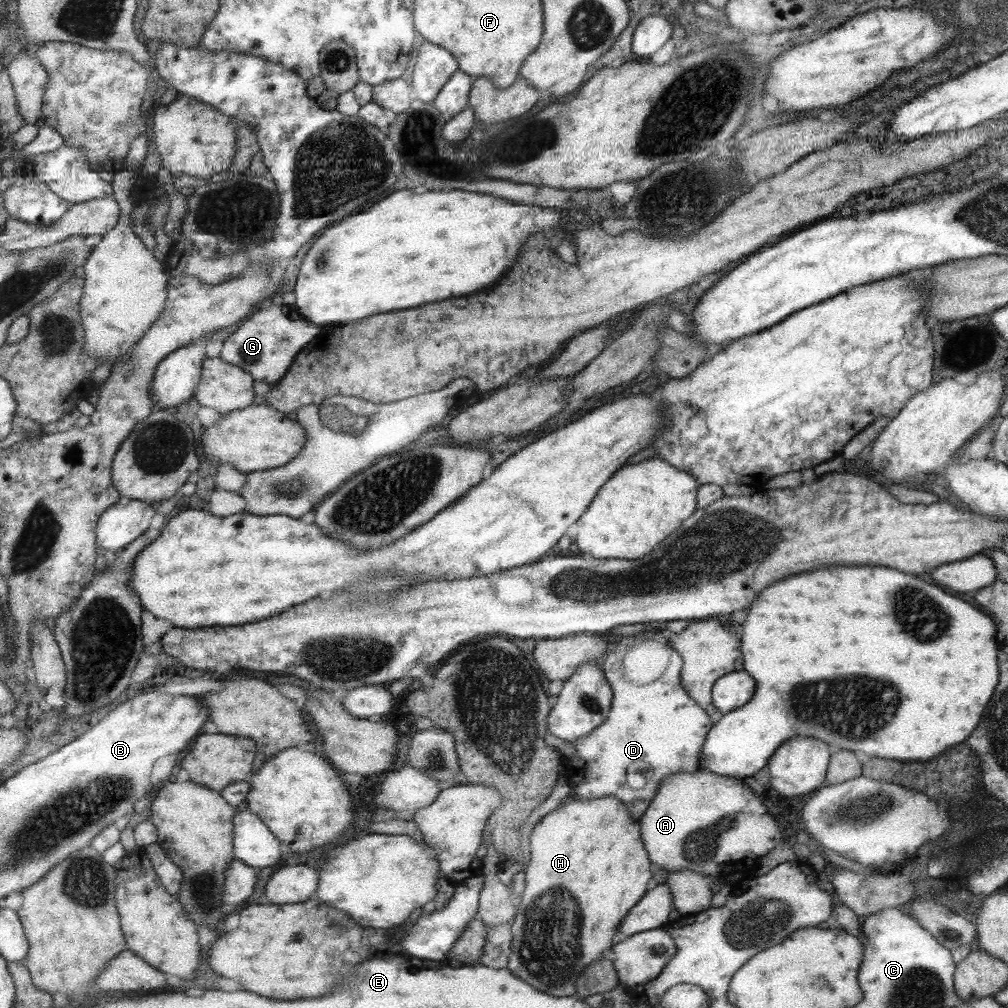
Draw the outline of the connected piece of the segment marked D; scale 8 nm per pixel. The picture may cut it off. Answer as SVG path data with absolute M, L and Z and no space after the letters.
M661 630L643 632L634 636L622 637L623 640L609 645L608 652L599 661L604 671L604 677L612 689L612 705L603 724L585 737L573 742L573 757L567 760L566 779L570 785L570 793L575 800L591 801L595 798L614 796L623 803L625 811L638 820L648 809L656 794L657 783L667 776L681 774L681 772L695 772L700 769L701 748L709 729L715 725L711 718L689 696L680 685L680 670L683 668L683 659L680 654L666 641L666 633Z

